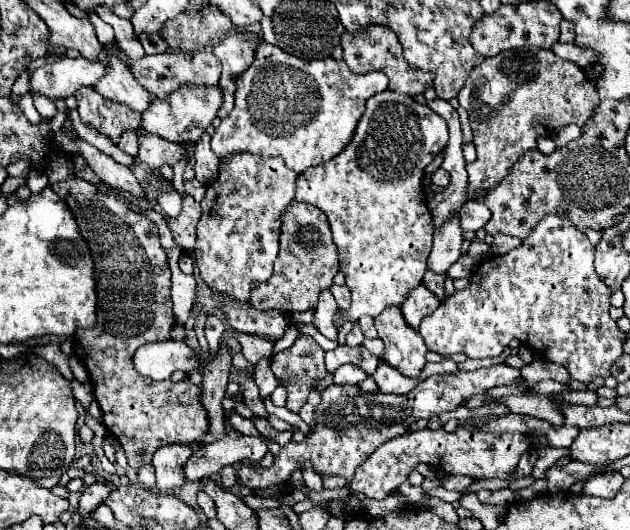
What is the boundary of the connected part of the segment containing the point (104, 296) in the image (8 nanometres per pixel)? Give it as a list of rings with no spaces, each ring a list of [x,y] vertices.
[[[69,176],[63,182],[49,184],[57,196],[63,196],[67,200],[81,236],[85,238],[91,258],[95,264],[95,290],[97,290],[97,322],[95,328],[79,328],[75,332],[75,354],[83,358],[85,368],[89,370],[89,380],[95,390],[95,398],[99,402],[99,408],[103,412],[103,424],[107,430],[117,438],[121,448],[127,452],[129,466],[133,470],[139,470],[143,464],[151,464],[151,456],[157,448],[173,442],[191,444],[199,436],[207,434],[209,430],[209,418],[205,408],[199,402],[199,388],[189,382],[189,378],[183,378],[181,382],[155,382],[151,378],[139,376],[135,370],[131,356],[135,350],[149,342],[163,342],[171,340],[169,332],[177,324],[173,308],[171,308],[171,272],[167,264],[167,254],[159,244],[159,232],[157,226],[147,220],[143,214],[131,210],[123,200],[117,200],[115,196],[101,194],[93,184],[89,184],[83,178]]]

